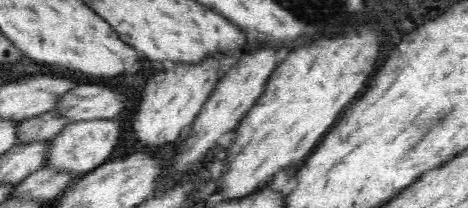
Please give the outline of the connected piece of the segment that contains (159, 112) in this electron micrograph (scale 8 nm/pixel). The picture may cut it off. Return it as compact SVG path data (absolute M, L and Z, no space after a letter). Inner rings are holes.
M222 57L206 59L202 65L175 65L164 63L166 71L158 72L140 93L140 103L132 115L132 139L142 149L166 149L181 141L180 135L195 121L204 102L210 97L218 83L219 60Z

